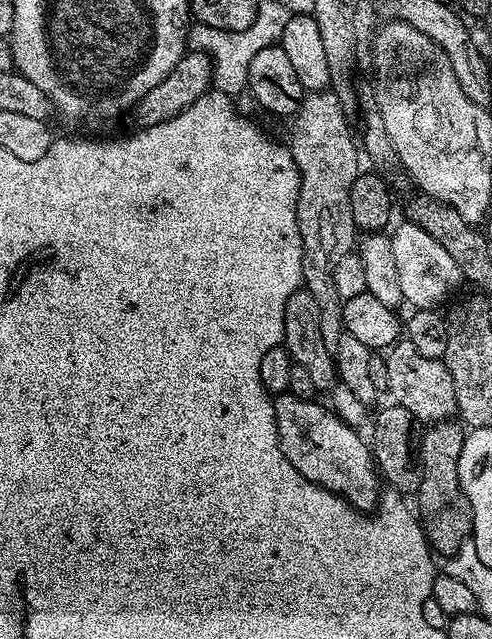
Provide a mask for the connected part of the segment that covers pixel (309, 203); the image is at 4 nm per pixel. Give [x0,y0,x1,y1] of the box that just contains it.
[291,91,359,351]

